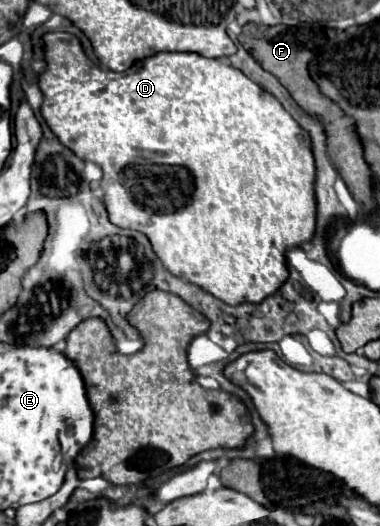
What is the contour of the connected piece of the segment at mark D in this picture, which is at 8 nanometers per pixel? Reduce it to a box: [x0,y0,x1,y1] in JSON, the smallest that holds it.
[38,31,316,305]

